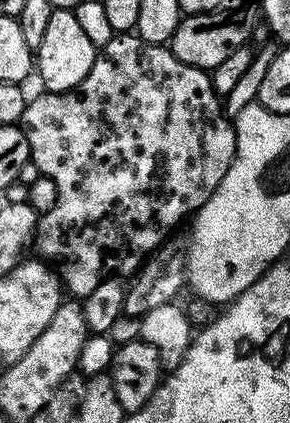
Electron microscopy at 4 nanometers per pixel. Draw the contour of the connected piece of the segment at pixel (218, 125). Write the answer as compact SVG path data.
M117 34L96 55L89 74L76 88L68 92L40 91L40 96L35 96L26 101L23 109L21 127L27 135L29 150L31 151L30 163L35 164L35 172L40 176L47 176L53 186L57 186L57 202L53 210L42 213L39 218L39 229L35 231L34 251L46 263L55 269L60 281L68 293L75 298L88 296L101 282L115 278L127 278L127 275L138 273L148 263L149 258L167 240L167 235L182 222L203 207L203 203L221 186L221 178L229 170L235 157L235 129L232 121L224 113L221 97L216 94L210 75L202 68L194 68L181 62L171 53L170 47L162 44L145 42L137 34Z

